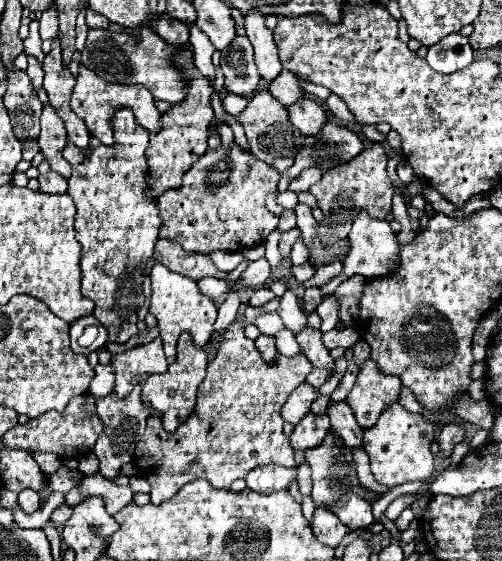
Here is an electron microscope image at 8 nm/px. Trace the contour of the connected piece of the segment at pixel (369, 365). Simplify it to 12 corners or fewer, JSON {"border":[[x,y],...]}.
{"border":[[364,362],[346,398],[360,428],[400,400],[398,376]]}

